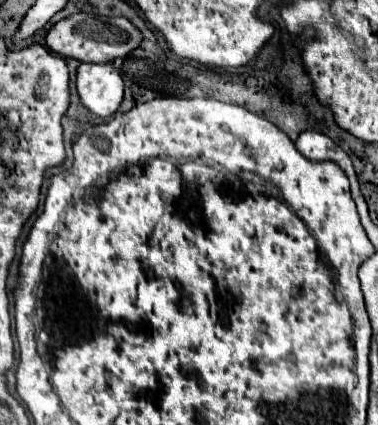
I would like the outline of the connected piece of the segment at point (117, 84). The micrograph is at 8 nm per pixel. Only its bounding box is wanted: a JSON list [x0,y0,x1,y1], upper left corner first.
[77,64,123,118]

